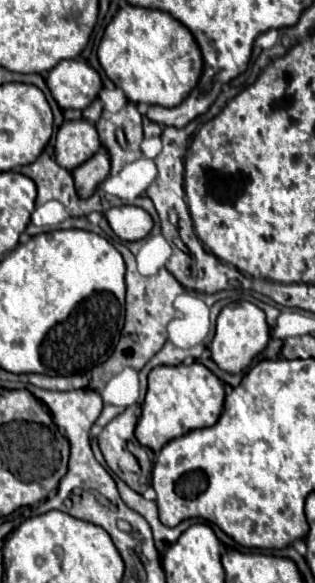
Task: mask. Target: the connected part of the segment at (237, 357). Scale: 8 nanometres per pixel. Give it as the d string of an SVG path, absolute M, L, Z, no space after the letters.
M244 301L244 303L234 303L222 309L216 321L216 335L210 343L210 353L216 365L226 371L226 373L242 373L250 367L252 359L260 355L270 341L270 327L266 323L266 315L262 309L256 305Z

